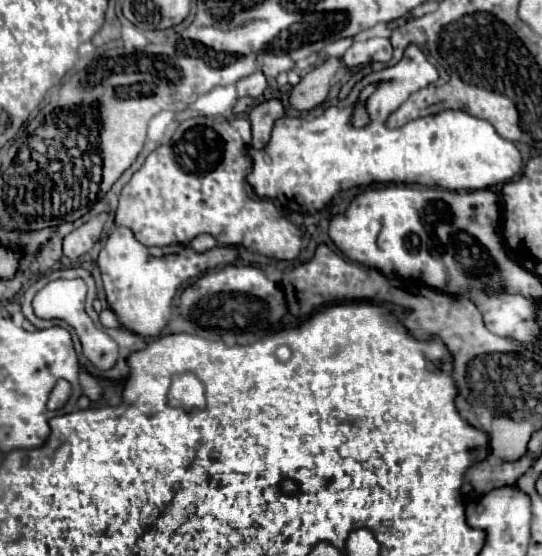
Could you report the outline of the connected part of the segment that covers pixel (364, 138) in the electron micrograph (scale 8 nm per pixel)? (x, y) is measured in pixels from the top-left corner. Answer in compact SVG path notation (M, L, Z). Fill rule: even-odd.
M409 45L397 65L371 73L359 81L359 85L379 83L377 91L367 99L367 109L371 109L371 125L363 129L349 125L353 105L329 107L323 115L313 119L277 119L271 139L263 149L247 147L247 153L253 159L253 167L247 173L253 193L261 199L275 199L279 195L297 199L307 215L315 215L331 203L337 191L367 187L373 183L419 183L427 187L461 191L485 189L489 185L511 181L521 171L517 147L499 137L487 121L471 117L465 111L443 111L439 115L415 119L397 129L385 127L385 119L401 105L401 101L407 101L411 93L431 85L437 79L437 69L425 59L421 49Z

